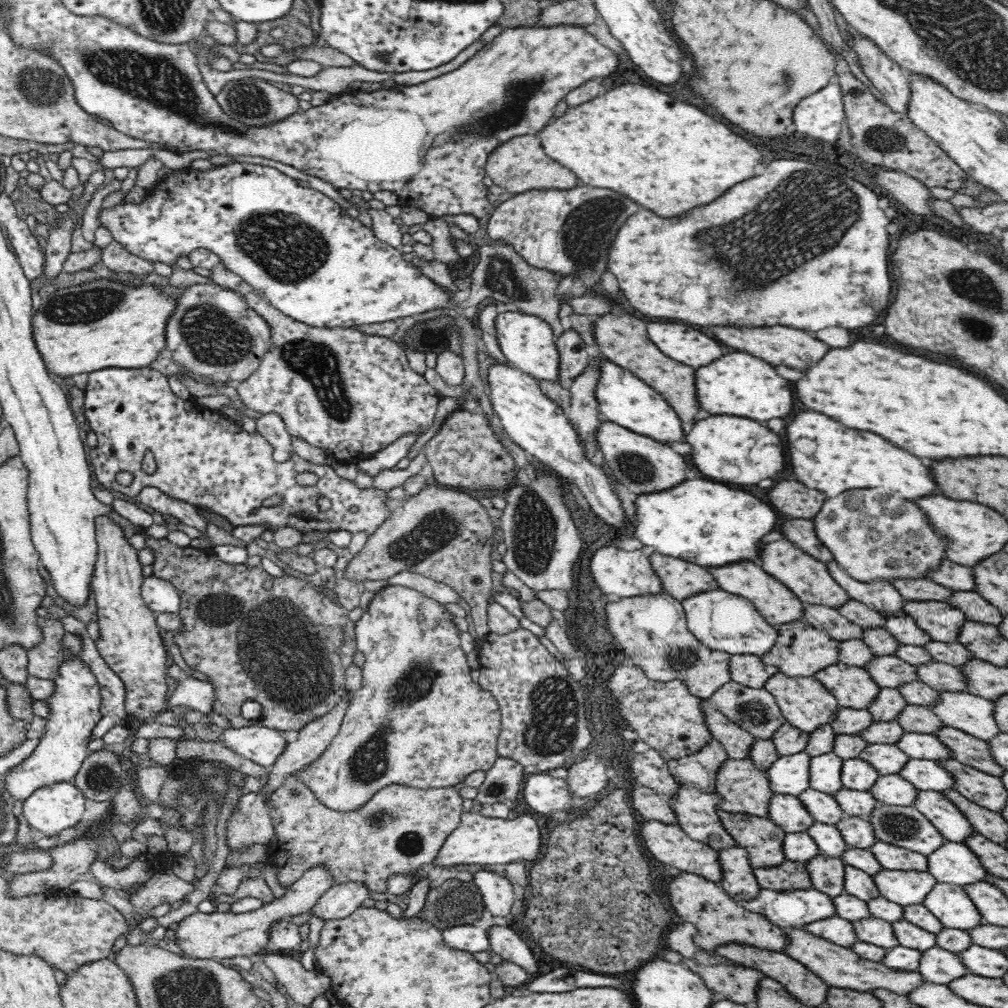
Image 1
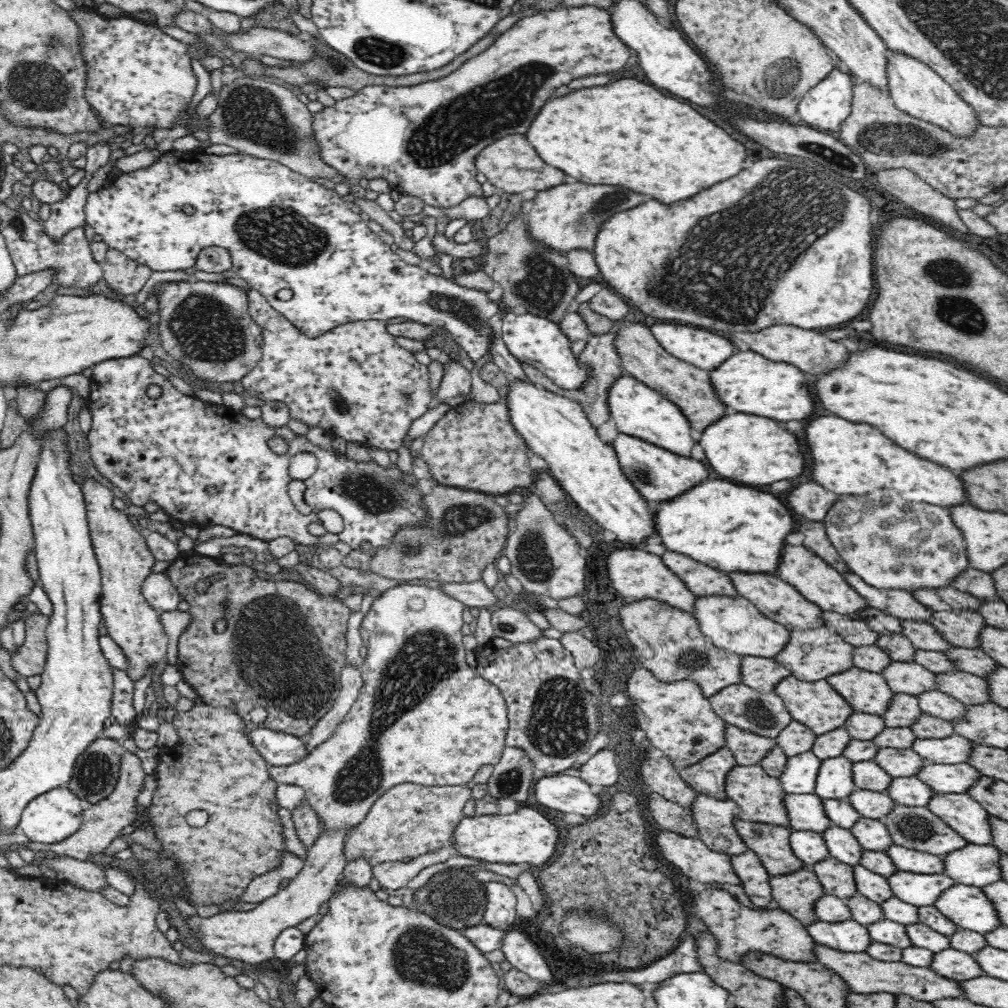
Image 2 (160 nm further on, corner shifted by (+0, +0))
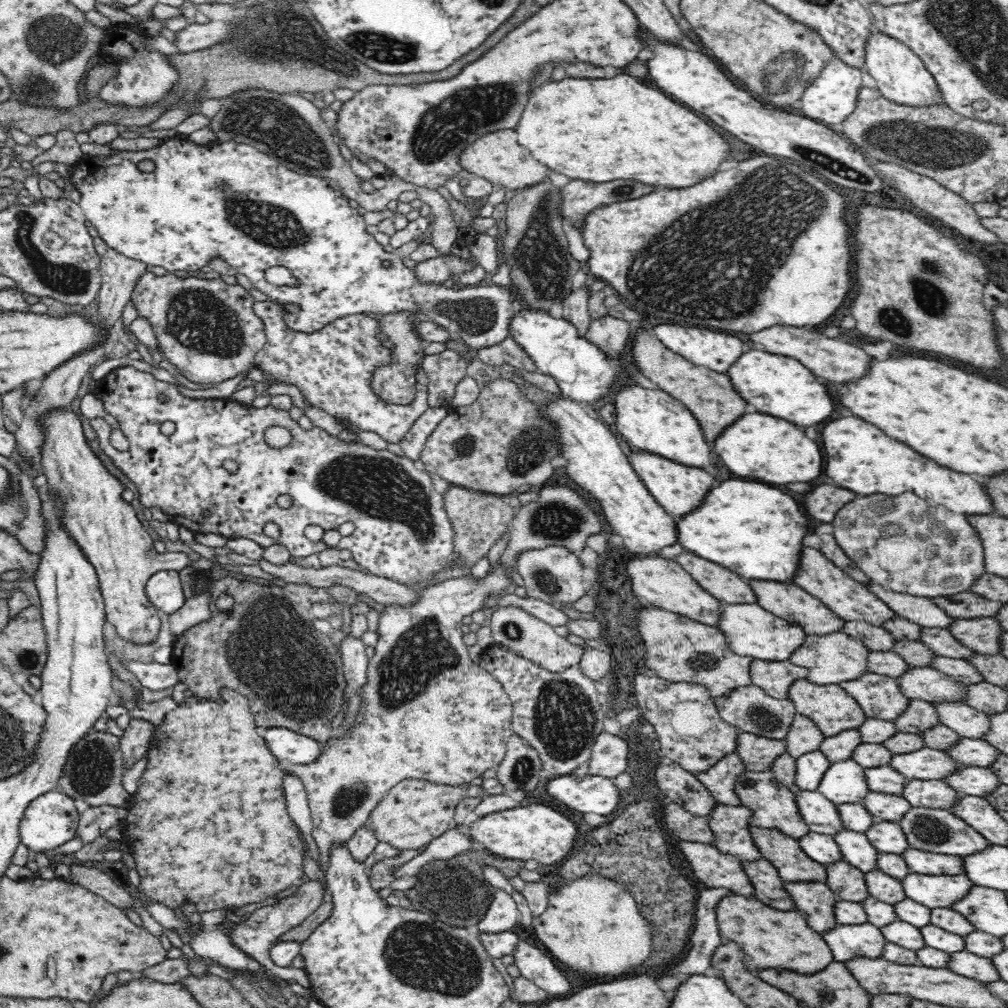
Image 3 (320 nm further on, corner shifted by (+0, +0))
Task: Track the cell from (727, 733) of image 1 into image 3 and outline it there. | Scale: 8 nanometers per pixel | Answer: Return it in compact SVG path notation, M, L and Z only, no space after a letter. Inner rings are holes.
M744 731L738 733L737 753L748 771L770 771L775 760L787 752L785 740L768 739Z

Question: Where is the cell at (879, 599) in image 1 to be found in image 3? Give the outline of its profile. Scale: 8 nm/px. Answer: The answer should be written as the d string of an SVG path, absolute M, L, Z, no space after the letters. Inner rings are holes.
M874 582L867 587L898 617L911 620L922 627L948 629L956 621L944 609L938 607L932 599L894 592Z

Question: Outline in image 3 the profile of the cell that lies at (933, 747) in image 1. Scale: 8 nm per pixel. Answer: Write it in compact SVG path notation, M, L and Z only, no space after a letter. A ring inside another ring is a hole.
M961 738L960 744L947 750L947 753L963 766L982 768L991 768L991 764L994 764L998 755L1002 754L1002 752L990 745L986 740L970 740L966 738Z

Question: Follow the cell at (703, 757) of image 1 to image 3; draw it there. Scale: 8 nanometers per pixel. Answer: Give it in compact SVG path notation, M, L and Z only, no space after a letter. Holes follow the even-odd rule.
M730 753L721 758L711 769L696 774L698 780L723 805L740 806L741 800L734 790L737 778L748 771L739 754Z

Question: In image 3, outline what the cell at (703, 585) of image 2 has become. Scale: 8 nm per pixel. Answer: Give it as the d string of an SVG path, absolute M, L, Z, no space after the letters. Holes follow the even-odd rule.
M682 552L676 562L714 599L730 605L758 604L758 597L754 596L752 588L738 574L726 570L724 566L706 562L706 558L698 558L688 552Z

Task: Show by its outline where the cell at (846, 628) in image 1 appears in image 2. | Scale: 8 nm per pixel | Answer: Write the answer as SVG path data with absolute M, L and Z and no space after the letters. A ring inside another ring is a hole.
M823 611L822 618L827 622L828 628L838 633L846 642L852 643L855 647L877 644L880 634L874 632L864 619L853 619L847 614L834 611Z

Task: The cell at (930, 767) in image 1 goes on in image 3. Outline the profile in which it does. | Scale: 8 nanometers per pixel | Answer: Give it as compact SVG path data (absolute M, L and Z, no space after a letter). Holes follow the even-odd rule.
M977 766L963 767L948 775L945 780L962 795L987 798L1001 785L998 775L990 768Z

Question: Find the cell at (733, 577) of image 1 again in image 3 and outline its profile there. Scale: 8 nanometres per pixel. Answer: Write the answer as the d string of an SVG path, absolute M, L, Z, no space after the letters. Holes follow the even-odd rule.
M750 580L750 586L754 588L754 594L758 597L758 605L766 608L768 612L783 618L794 626L802 626L807 635L822 636L840 632L843 630L846 620L828 609L818 598L808 594L796 584L784 584L784 582L762 582L762 580Z

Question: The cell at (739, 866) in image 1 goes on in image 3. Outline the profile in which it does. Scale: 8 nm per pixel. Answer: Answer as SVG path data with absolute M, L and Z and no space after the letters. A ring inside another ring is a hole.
M760 857L755 861L742 861L744 872L749 876L755 888L754 896L761 900L764 904L776 908L778 910L793 911L797 908L794 900L785 889L785 881L779 876L778 869L764 857Z

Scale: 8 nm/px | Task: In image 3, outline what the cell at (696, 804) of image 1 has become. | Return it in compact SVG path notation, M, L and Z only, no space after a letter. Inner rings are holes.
M718 803L711 812L709 827L715 836L714 845L722 854L732 854L742 861L755 861L761 856L750 834L749 820L753 811L745 806Z

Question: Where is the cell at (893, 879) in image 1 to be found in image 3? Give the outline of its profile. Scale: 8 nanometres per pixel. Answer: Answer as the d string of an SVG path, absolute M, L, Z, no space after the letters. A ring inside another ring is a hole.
M908 873L902 880L906 896L928 908L951 908L976 885L965 874Z

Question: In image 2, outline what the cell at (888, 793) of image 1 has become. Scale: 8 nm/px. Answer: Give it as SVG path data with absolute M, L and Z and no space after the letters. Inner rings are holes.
M898 777L891 780L886 792L898 805L927 807L935 790L916 777Z

